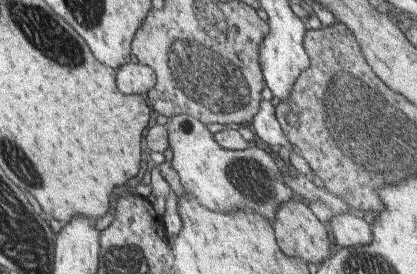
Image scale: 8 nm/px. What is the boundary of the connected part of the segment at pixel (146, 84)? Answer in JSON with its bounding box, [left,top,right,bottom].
[116,62,156,96]

